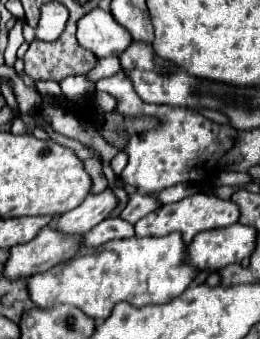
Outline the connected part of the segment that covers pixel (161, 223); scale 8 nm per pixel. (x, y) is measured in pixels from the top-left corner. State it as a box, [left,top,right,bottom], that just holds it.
[134,194,240,244]

